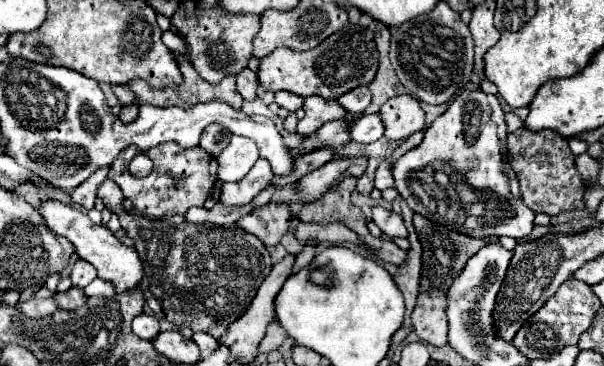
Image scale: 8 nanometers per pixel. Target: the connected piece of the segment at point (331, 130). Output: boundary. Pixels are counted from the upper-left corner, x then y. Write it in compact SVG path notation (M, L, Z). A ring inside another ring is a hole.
M336 120L336 122L328 122L324 124L320 130L316 130L300 148L294 148L292 154L302 154L308 150L316 150L322 148L322 144L344 144L348 142L348 120Z

